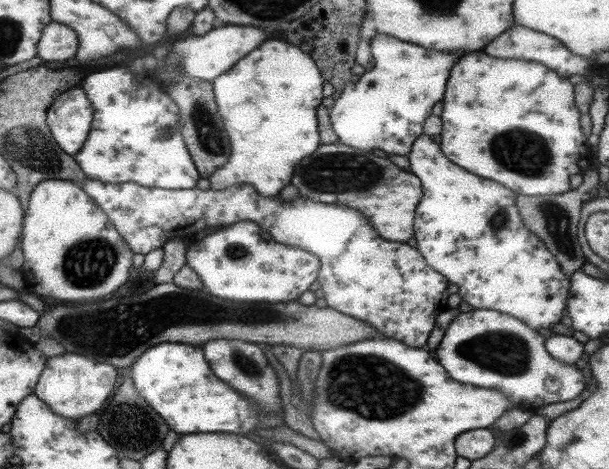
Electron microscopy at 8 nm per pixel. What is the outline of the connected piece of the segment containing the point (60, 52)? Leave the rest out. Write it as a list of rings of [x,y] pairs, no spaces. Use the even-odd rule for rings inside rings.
[[[52,21],[43,31],[43,36],[38,42],[38,56],[43,61],[69,60],[73,58],[79,48],[77,33],[69,26]]]

